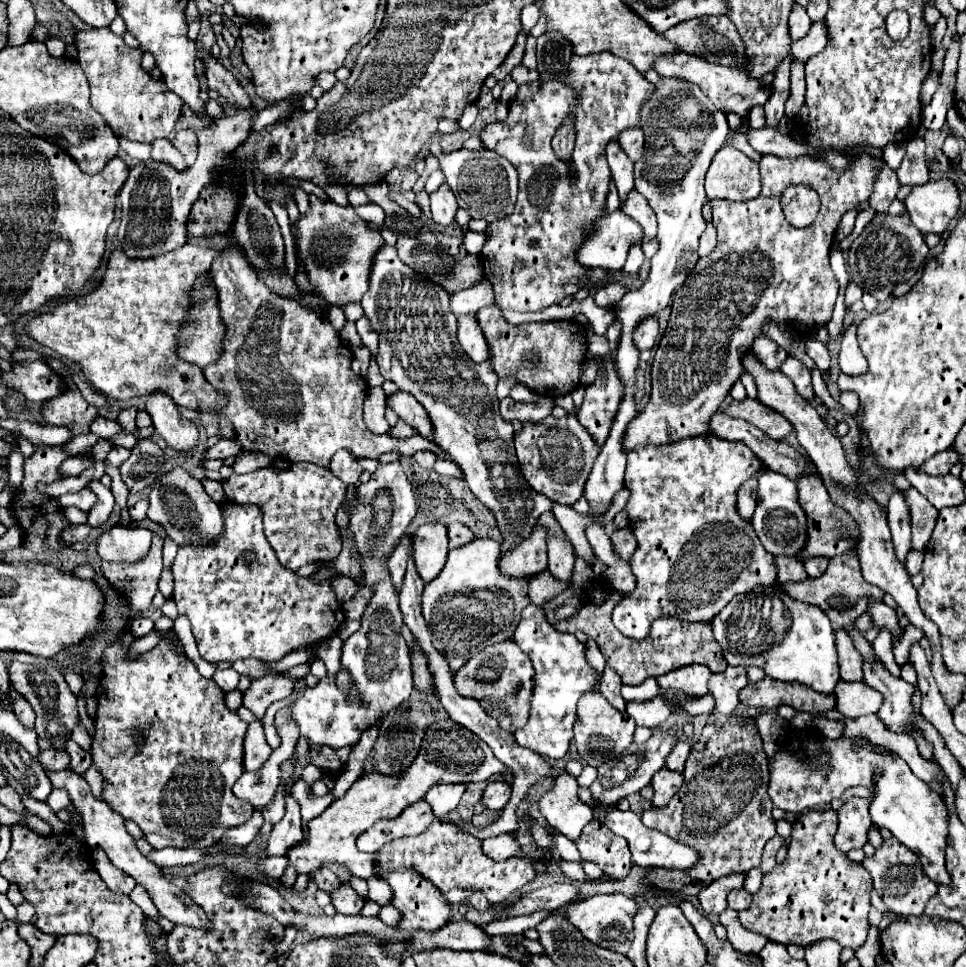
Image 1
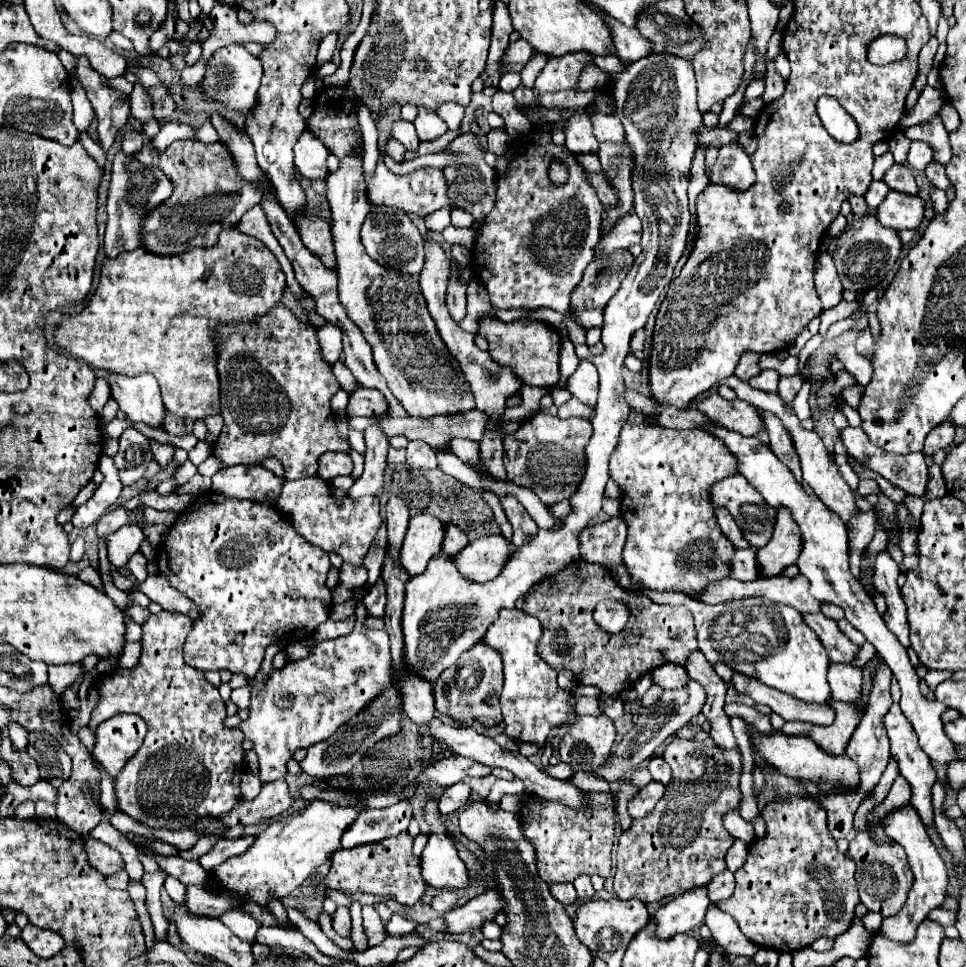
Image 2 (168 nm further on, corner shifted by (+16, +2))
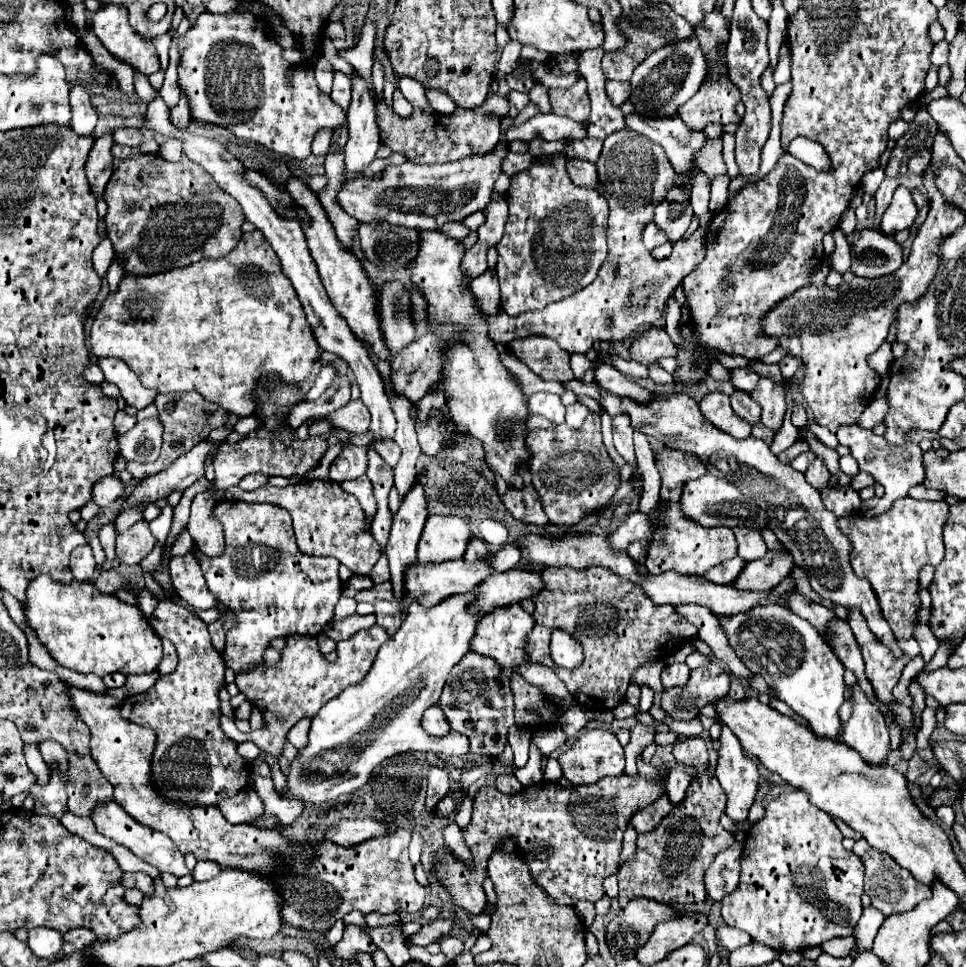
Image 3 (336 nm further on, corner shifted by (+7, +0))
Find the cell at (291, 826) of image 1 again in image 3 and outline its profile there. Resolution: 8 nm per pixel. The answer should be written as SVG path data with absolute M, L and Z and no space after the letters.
M199 860L195 870L193 870L193 880L195 882L203 882L203 880L211 880L213 876L217 876L221 872L219 864L213 864L211 860Z

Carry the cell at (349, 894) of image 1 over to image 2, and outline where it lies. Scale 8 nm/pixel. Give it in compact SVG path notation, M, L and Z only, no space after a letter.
M338 908L332 920L333 929L342 937L347 937L352 929L351 916L348 908Z

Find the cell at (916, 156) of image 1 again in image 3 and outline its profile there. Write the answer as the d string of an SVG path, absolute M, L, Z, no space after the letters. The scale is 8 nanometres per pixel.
M913 190L913 200L915 200L917 208L919 208L919 216L915 220L915 226L921 226L925 216L927 216L927 212L929 212L929 200L927 200L927 196L921 190Z

